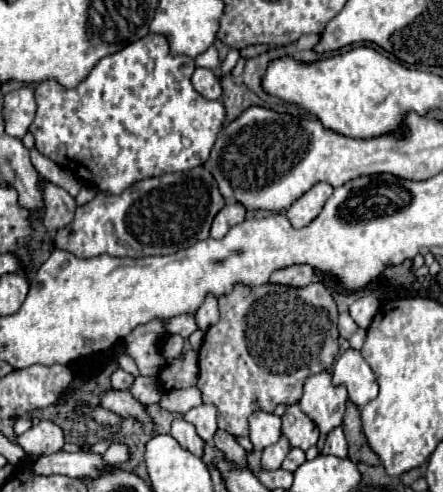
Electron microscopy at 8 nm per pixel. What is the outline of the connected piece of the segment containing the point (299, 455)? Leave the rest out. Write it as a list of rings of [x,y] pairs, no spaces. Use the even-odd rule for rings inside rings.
[[[290,449],[290,453],[286,455],[286,459],[284,459],[284,463],[282,463],[282,469],[294,471],[294,469],[298,469],[304,461],[306,461],[306,455],[304,455],[302,449]]]

